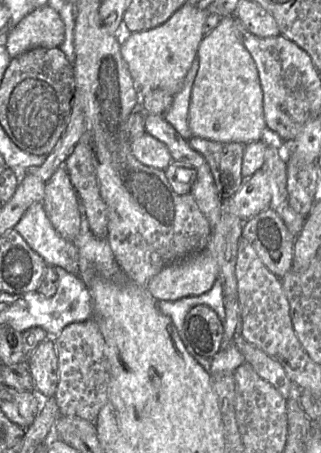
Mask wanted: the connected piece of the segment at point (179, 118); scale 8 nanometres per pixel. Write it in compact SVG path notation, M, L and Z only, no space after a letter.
M196 57L187 72L182 89L173 96L172 104L163 115L165 120L171 124L176 132L185 140L192 137L188 126L188 112L191 90L199 69L199 61Z

